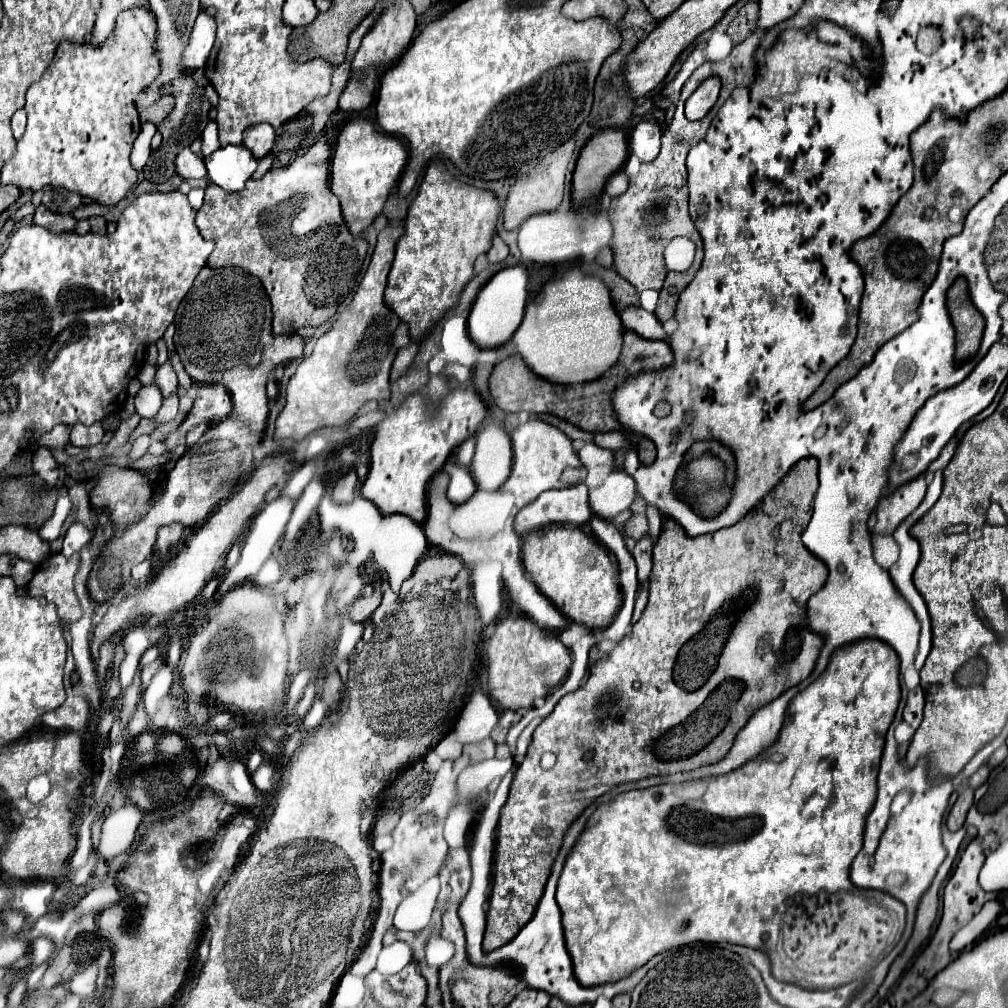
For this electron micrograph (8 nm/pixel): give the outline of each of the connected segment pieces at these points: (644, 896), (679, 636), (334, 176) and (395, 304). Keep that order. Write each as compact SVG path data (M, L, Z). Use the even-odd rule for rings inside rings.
M859 640L853 644L841 646L833 652L827 670L791 700L779 738L761 752L761 754L787 754L785 760L773 762L771 758L757 756L729 774L707 776L707 778L691 780L685 784L661 784L661 786L651 786L645 790L629 790L629 792L617 794L609 802L599 804L597 810L587 820L583 832L579 834L571 854L567 856L563 872L557 882L557 904L563 914L563 930L567 930L565 944L571 954L573 972L579 984L585 988L593 988L593 986L619 982L631 976L637 968L645 966L653 956L665 950L671 950L675 946L691 944L691 942L711 942L711 944L729 942L729 944L749 946L755 950L763 950L773 962L777 958L775 944L779 938L779 918L785 912L785 898L799 894L799 892L817 894L821 890L827 890L827 892L855 890L855 886L849 880L849 866L863 846L865 822L867 822L867 816L873 808L875 794L877 794L877 774L879 774L879 760L881 760L881 752L885 744L885 734L897 712L899 698L901 698L899 658L889 644L881 640Z
M805 458L805 460L799 460L799 462L785 474L785 478L777 484L777 488L771 490L771 492L763 498L763 502L775 502L775 520L779 520L779 526L781 526L781 520L787 520L787 518L785 518L785 506L791 502L791 504L795 504L795 508L797 508L793 520L787 520L787 522L789 522L789 532L785 530L785 534L781 534L781 530L779 530L777 540L773 538L773 520L771 520L767 514L763 514L763 512L759 512L759 514L747 514L747 516L745 516L741 522L737 522L735 526L723 528L723 530L719 530L719 532L715 532L715 534L707 534L707 536L701 536L701 538L689 538L687 534L683 534L685 530L683 530L677 522L671 522L671 520L665 520L665 522L663 522L663 532L661 532L661 536L659 536L659 540L655 542L655 548L653 548L653 570L651 570L651 576L649 576L649 604L647 604L647 608L643 610L641 618L633 624L633 630L631 630L623 640L619 640L619 644L617 644L611 652L603 652L603 650L599 650L597 646L593 646L593 648L589 650L589 678L587 678L587 682L585 682L579 690L575 690L573 694L567 694L565 698L561 698L561 702L555 706L555 710L537 726L537 730L535 730L535 734L533 734L533 740L531 740L531 744L529 744L527 756L525 756L523 764L521 764L521 766L517 768L517 772L515 772L515 778L513 778L513 782L511 782L511 790L509 790L509 798L507 798L505 806L501 808L501 816L499 816L497 852L495 852L495 868L493 868L493 890L491 890L489 912L487 912L487 930L485 930L485 938L483 938L483 952L491 952L491 950L495 950L495 948L499 948L499 946L503 946L503 944L507 944L507 942L511 942L511 938L533 918L533 914L535 914L535 910L537 910L537 904L539 904L539 900L541 900L541 896L543 896L545 882L547 882L547 878L549 878L549 874L551 874L553 860L555 860L555 856L557 856L557 852L559 852L563 834L567 832L569 824L571 824L571 822L573 822L573 820L575 820L595 798L599 798L601 794L605 794L607 790L611 790L611 786L621 784L621 782L635 782L635 780L643 780L643 778L649 778L649 776L665 776L665 774L695 770L695 768L699 768L699 766L703 766L703 764L711 764L711 762L721 760L721 758L729 752L729 748L731 748L735 736L737 736L737 732L747 724L747 720L753 716L753 712L755 712L757 708L761 708L761 706L773 702L779 694L783 694L783 692L789 690L791 686L803 682L803 680L811 674L811 670L813 670L813 666L815 666L815 660L817 660L817 656L819 656L819 650L821 650L823 642L821 642L821 636L813 634L809 628L805 630L805 616L807 616L805 604L807 604L809 594L813 596L817 590L823 588L823 584L825 584L825 580L827 580L827 568L825 568L825 564L823 564L821 560L817 560L817 558L803 546L803 542L801 542L799 536L801 536L801 532L805 530L807 520L811 518L815 492L817 492L817 460ZM795 560L803 560L803 594L799 594L799 592L789 592L789 590L787 590L787 570L789 570L789 564L791 564L791 570L797 570L797 562L795 562ZM747 588L755 590L753 600L751 600L751 602L743 602L741 606L735 606L735 608L733 608L737 618L735 618L733 628L731 628L731 632L729 632L729 636L727 636L727 640L725 640L725 644L723 644L723 648L721 648L721 654L719 654L715 672L709 676L709 680L707 680L699 690L687 692L687 690L683 690L681 686L677 686L675 680L673 680L673 662L675 662L677 652L681 650L681 646L683 646L687 640L691 640L695 634L699 634L699 632L711 622L711 618L719 614L719 610L721 610L725 604L729 604L731 600L735 600L735 598L737 598L741 592L745 592ZM725 678L743 680L743 686L745 686L745 710L743 710L743 714L733 716L733 720L729 720L727 730L721 732L719 736L715 736L715 738L713 738L705 748L701 748L701 750L681 750L681 746L677 746L675 750L673 750L673 748L661 750L661 736L663 736L665 732L673 732L671 728L675 728L677 724L681 724L683 720L687 720L687 718L705 702L705 698L709 696L709 692L711 692L717 684L721 684ZM543 752L553 752L553 754L557 756L557 762L555 762L555 766L553 766L551 770L543 770L541 764L539 764ZM671 754L675 754L675 756L679 756L679 758L677 758L677 760L665 760L665 758L669 758Z
M355 118L341 128L331 160L331 190L339 196L343 218L355 236L369 228L381 214L385 200L401 178L405 164L405 144L395 136L379 132L367 118Z
M441 160L431 162L415 200L409 206L404 220L404 234L397 242L395 260L389 272L389 282L385 290L387 306L409 324L409 332L413 340L419 340L425 332L429 332L441 316L453 308L459 300L461 290L473 278L473 262L477 256L485 254L491 248L493 234L497 232L497 220L501 214L501 202L495 192L473 188L469 184L459 182L451 176Z

